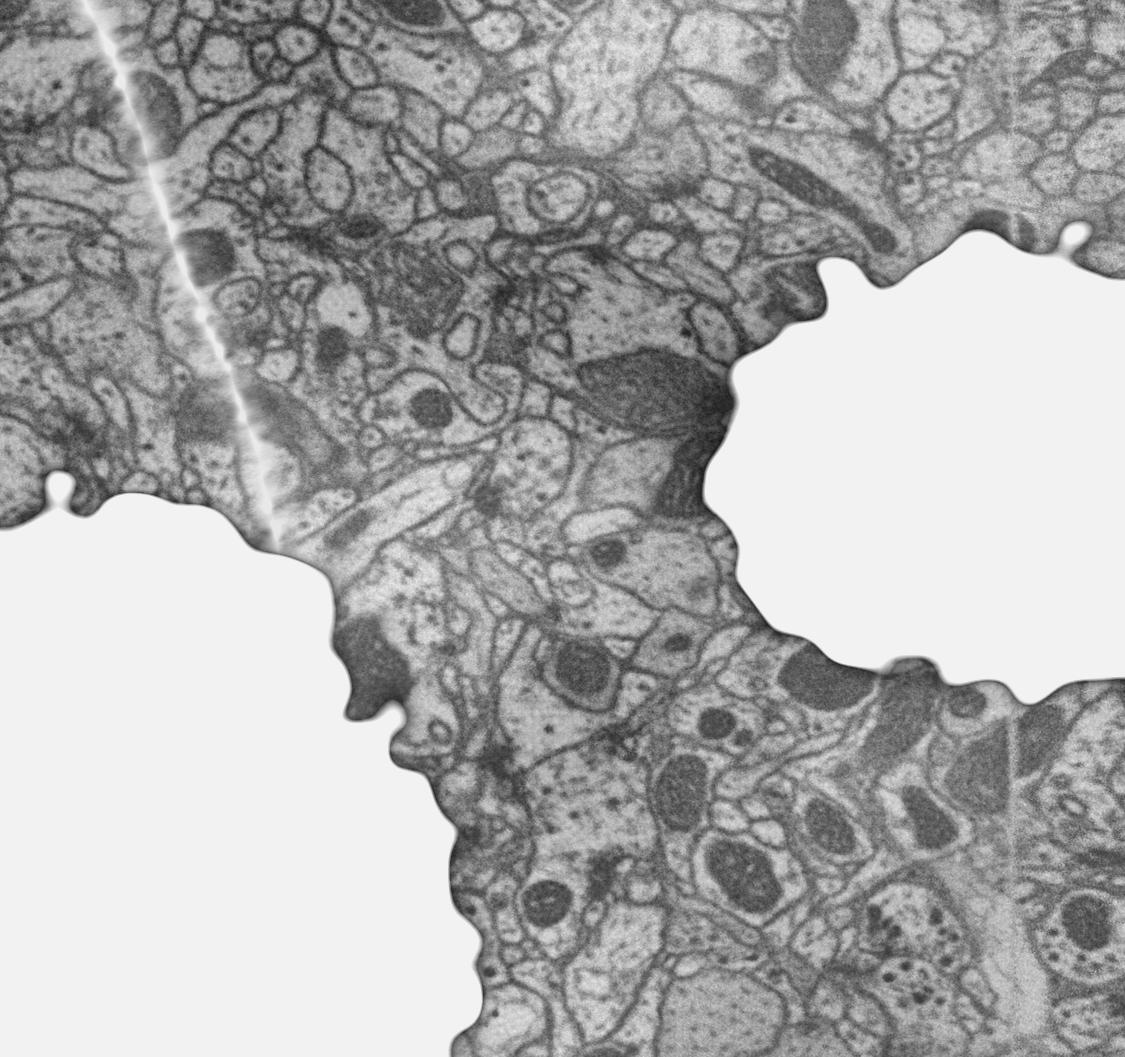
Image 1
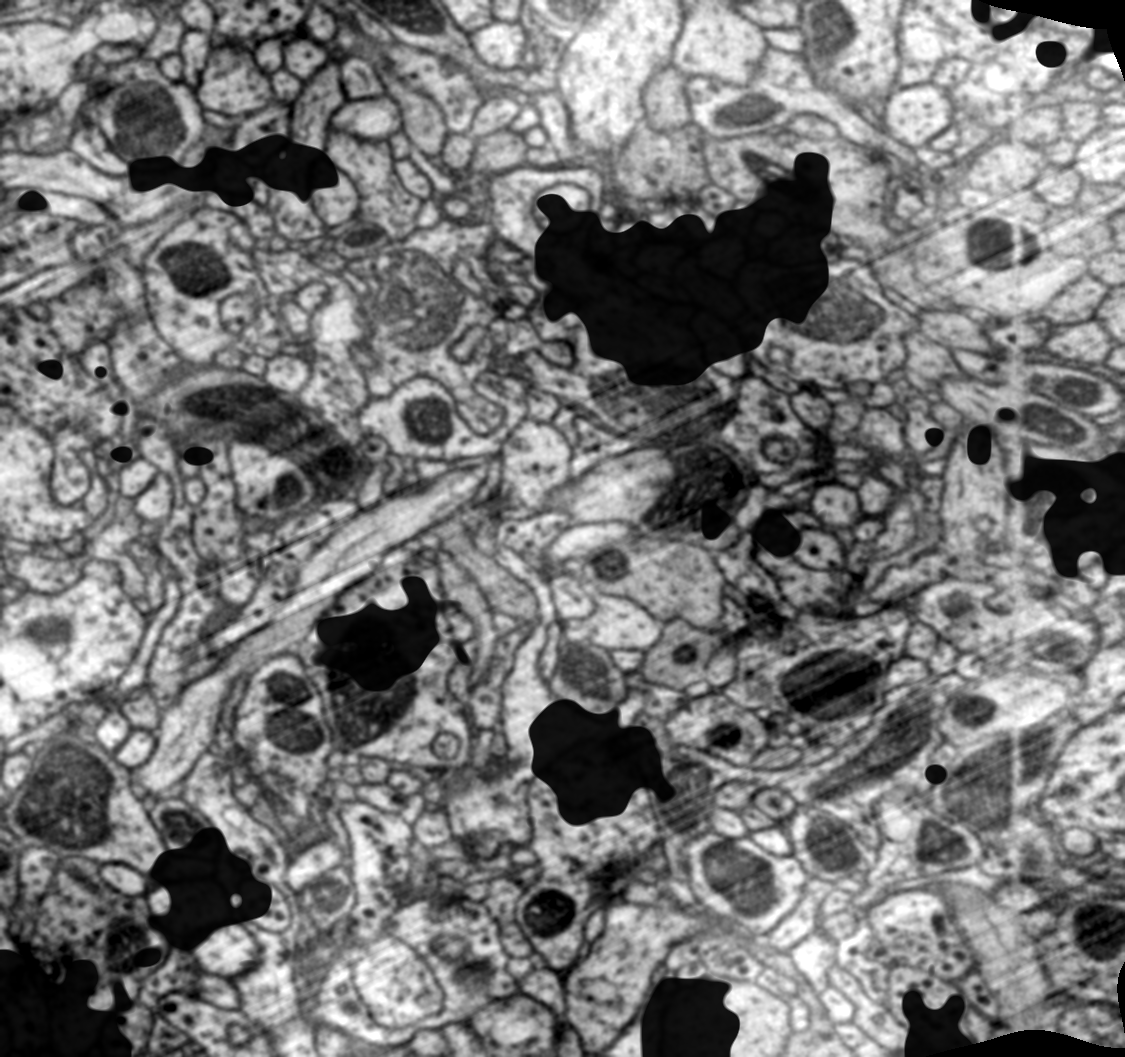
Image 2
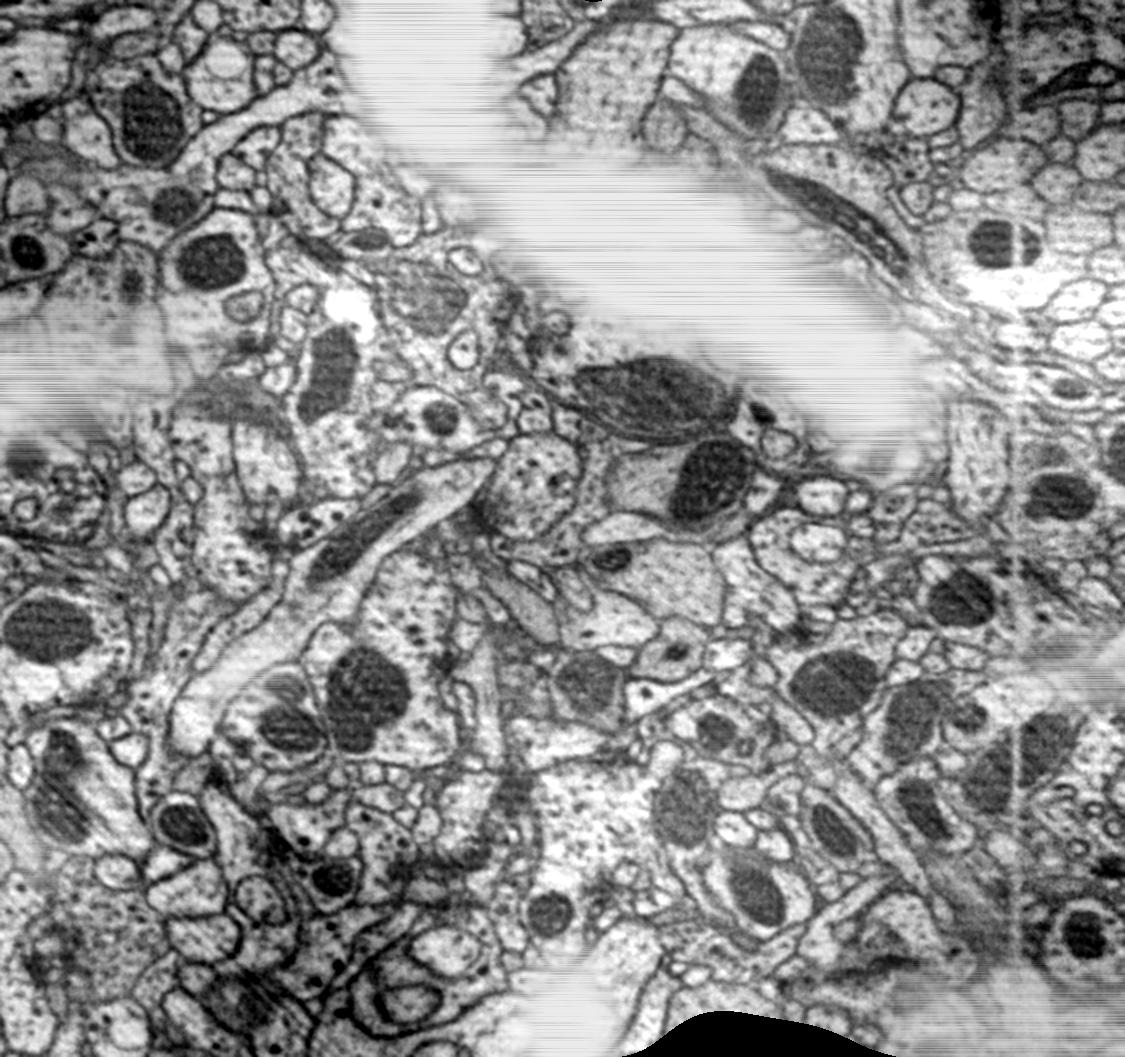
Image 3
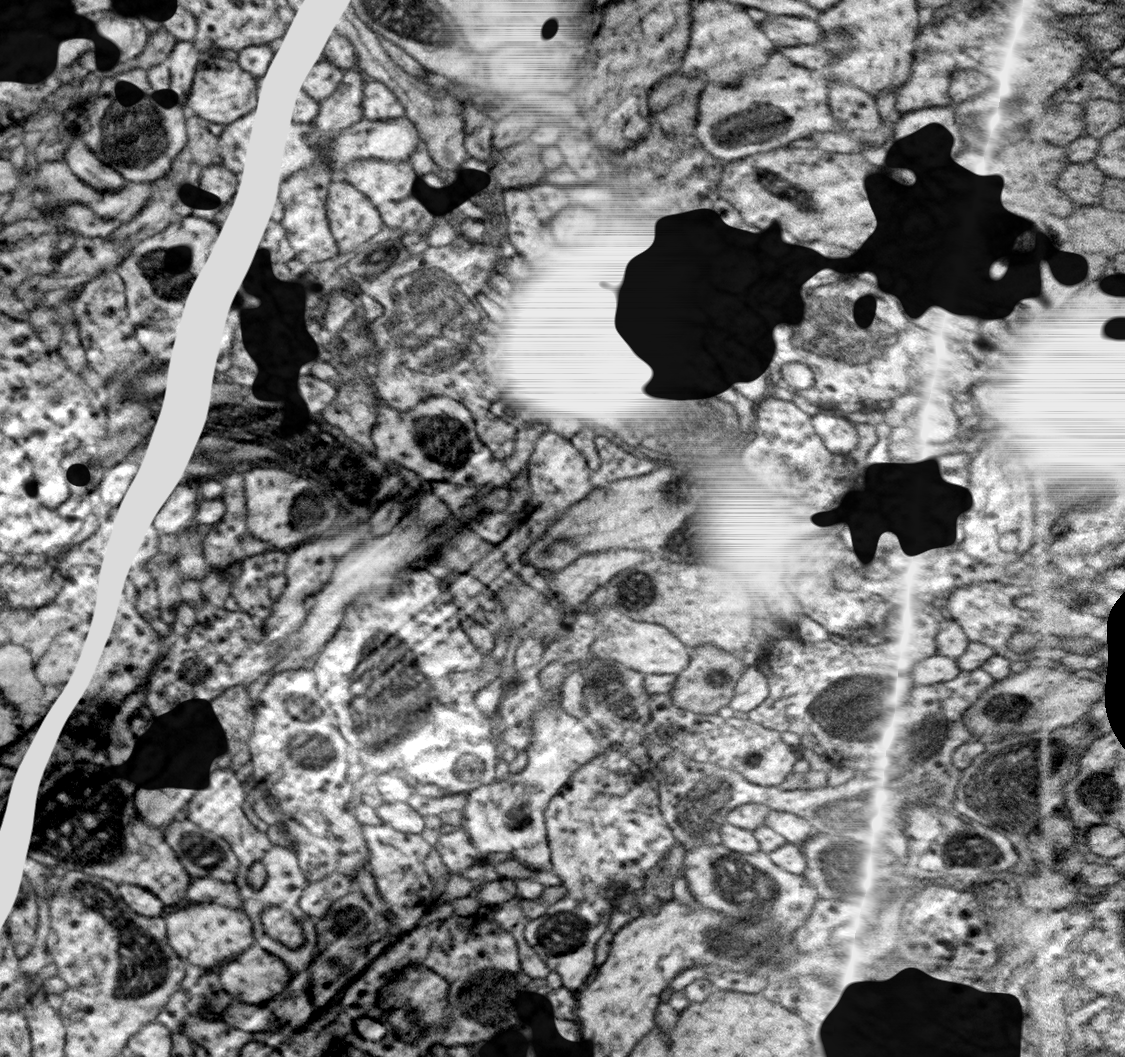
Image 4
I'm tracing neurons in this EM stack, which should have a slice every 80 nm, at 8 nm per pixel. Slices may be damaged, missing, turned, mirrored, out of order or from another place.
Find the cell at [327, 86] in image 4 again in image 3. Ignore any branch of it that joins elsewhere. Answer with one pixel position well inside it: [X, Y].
[295, 48]

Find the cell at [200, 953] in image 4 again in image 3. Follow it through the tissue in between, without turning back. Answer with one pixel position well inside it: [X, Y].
[199, 890]

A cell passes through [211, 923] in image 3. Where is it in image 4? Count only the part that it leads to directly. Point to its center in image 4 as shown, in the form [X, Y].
[253, 977]

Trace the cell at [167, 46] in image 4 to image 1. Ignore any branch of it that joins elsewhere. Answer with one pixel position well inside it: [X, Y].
[160, 26]

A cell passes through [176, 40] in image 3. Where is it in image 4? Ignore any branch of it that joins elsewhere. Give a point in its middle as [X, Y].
[183, 59]

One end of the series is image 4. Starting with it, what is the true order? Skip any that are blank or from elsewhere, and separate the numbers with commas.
4, 2, 1, 3

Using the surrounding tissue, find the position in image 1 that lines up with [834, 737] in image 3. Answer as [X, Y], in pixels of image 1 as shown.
[831, 727]

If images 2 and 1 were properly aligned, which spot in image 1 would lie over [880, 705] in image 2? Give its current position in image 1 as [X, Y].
[877, 695]

